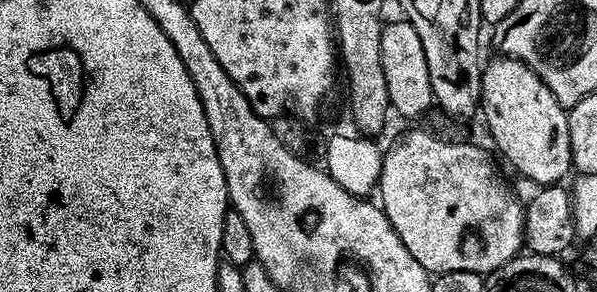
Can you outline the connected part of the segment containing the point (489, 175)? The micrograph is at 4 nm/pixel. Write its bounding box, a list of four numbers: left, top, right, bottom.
[376,132,526,274]

